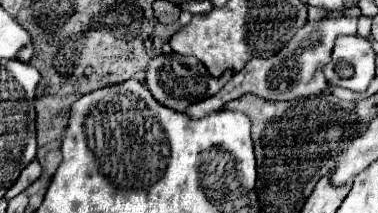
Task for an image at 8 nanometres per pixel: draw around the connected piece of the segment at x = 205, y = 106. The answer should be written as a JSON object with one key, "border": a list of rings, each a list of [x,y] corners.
{"border":[[[324,17],[320,21],[306,21],[306,25],[300,27],[300,31],[296,31],[296,35],[288,41],[288,45],[280,53],[266,57],[266,59],[262,59],[262,57],[250,59],[246,63],[246,67],[242,71],[238,71],[228,81],[228,85],[222,87],[222,91],[218,95],[214,95],[212,99],[194,103],[192,107],[188,107],[186,115],[190,119],[202,119],[210,113],[222,111],[222,107],[228,101],[238,99],[246,93],[256,93],[270,101],[288,101],[288,99],[296,99],[302,95],[322,93],[326,87],[322,67],[328,61],[328,55],[332,53],[334,39],[338,35],[356,35],[356,25],[358,25],[358,17]]]}

